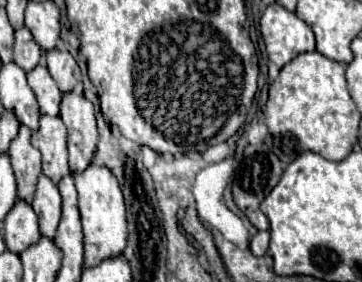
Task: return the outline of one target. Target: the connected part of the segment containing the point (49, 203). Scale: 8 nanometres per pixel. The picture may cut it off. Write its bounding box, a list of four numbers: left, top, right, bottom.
[32,174,62,238]

